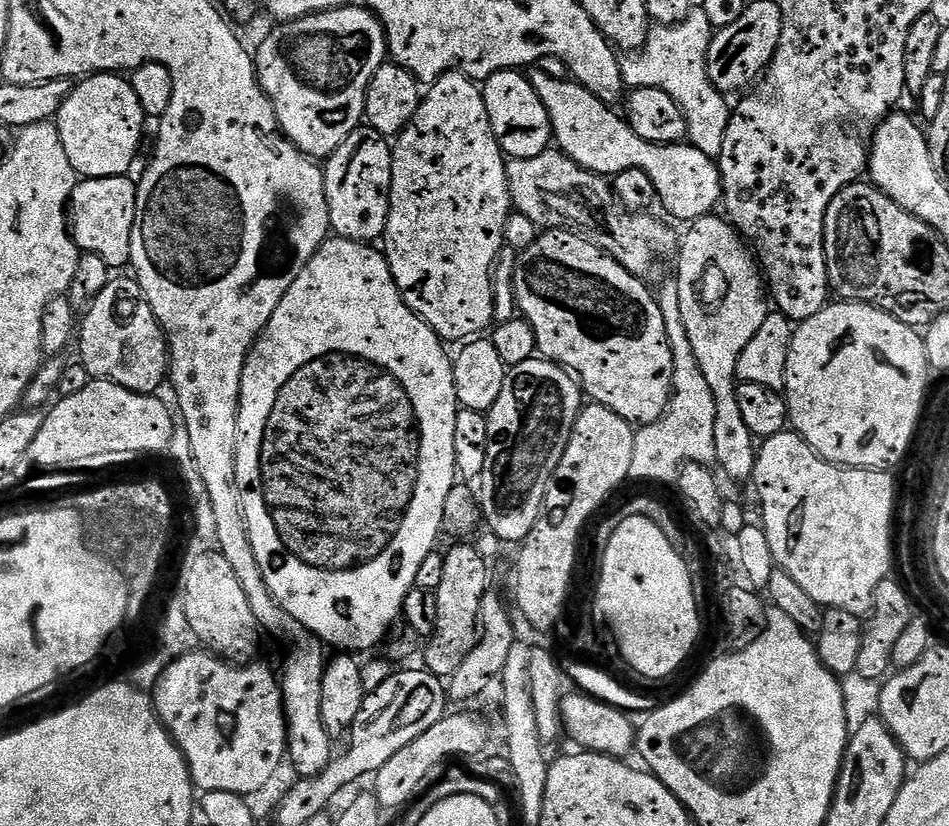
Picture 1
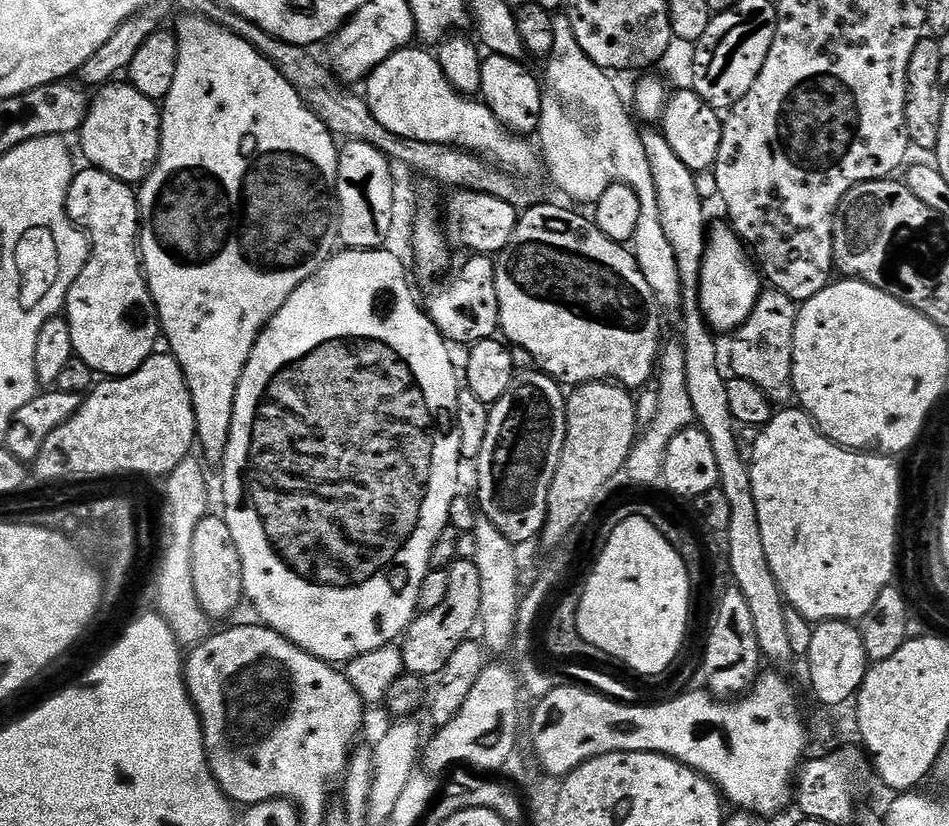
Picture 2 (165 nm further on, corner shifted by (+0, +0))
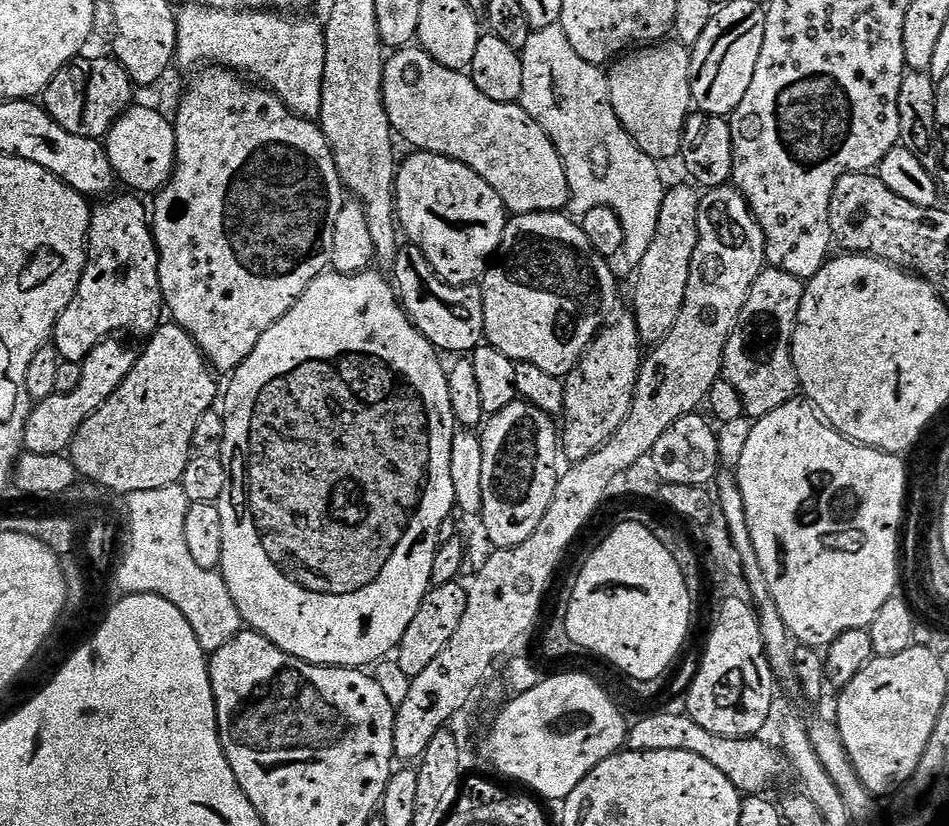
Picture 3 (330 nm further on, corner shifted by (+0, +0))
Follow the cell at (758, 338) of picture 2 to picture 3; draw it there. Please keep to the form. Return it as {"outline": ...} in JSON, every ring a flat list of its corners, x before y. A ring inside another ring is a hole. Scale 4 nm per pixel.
{"outline":[[765,267,754,286,750,286,750,298,746,298,746,306,742,306,742,314,738,314,738,322,726,342,722,376,741,396,743,415,753,421,761,420,770,414,770,410,778,410,778,406,797,399,801,391,800,379,792,365,792,335,805,287,805,281,794,274]]}

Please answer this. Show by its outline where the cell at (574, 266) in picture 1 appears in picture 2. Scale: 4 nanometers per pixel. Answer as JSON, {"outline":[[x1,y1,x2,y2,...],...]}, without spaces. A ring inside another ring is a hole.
{"outline":[[536,204,525,212,523,209,510,242,494,263,499,331,509,345,526,350,539,371,561,386,615,382,627,390,640,390,651,376,653,379,662,339,652,291,631,251,606,238,589,217,587,220,556,204]]}

